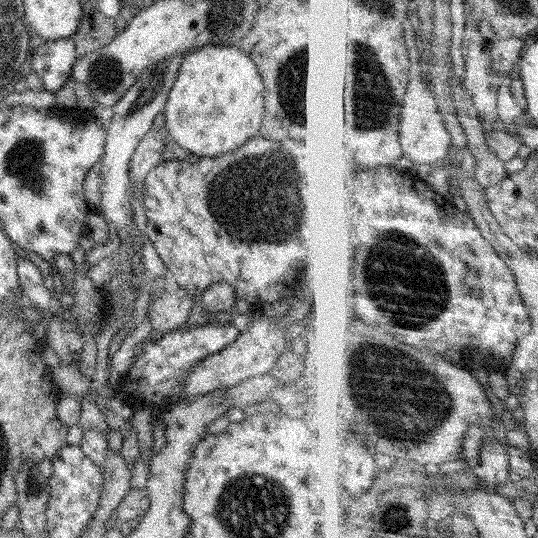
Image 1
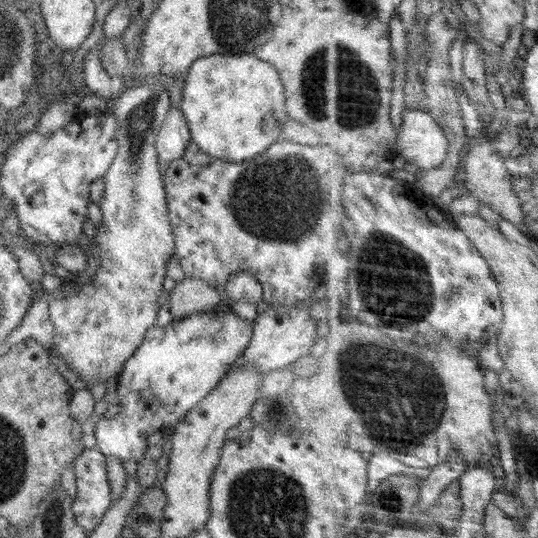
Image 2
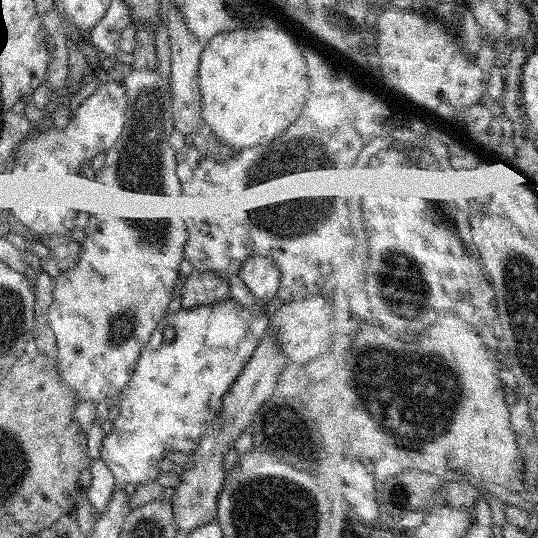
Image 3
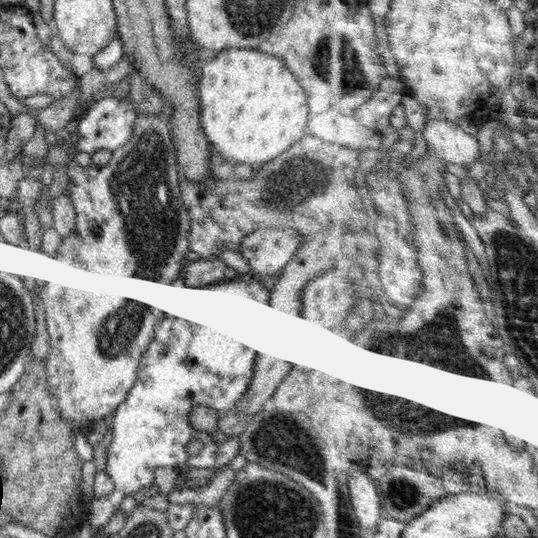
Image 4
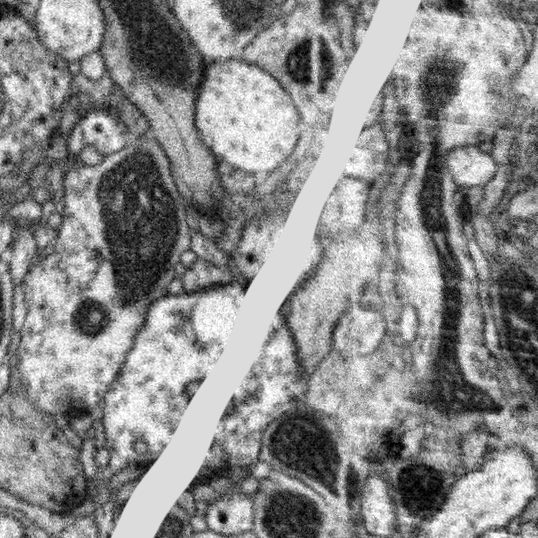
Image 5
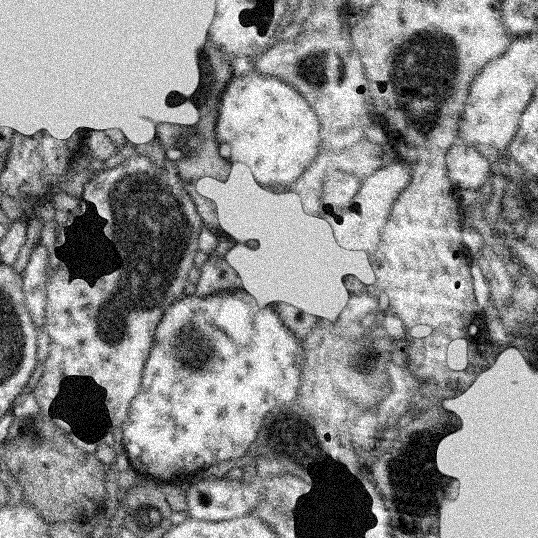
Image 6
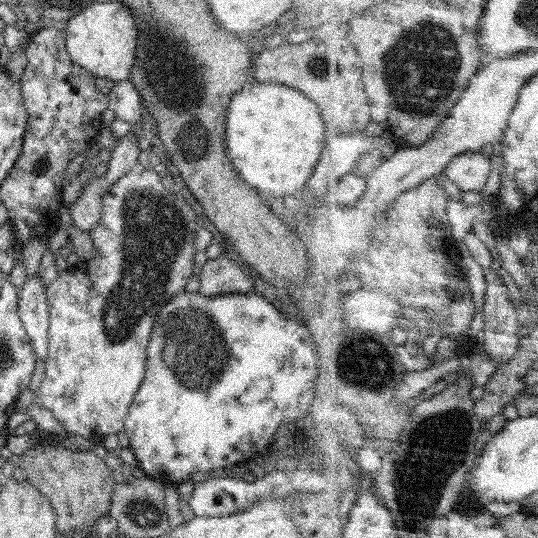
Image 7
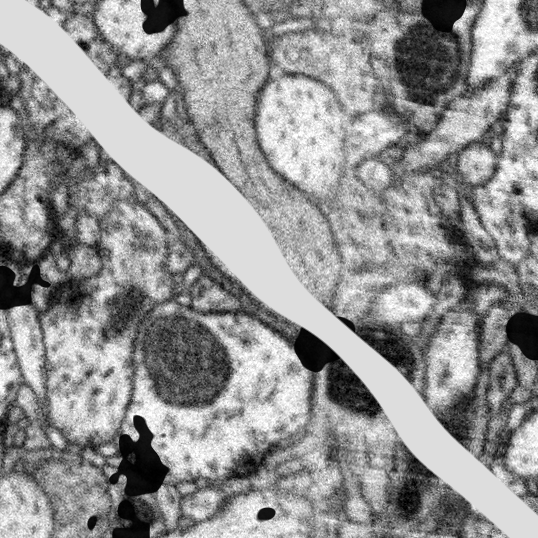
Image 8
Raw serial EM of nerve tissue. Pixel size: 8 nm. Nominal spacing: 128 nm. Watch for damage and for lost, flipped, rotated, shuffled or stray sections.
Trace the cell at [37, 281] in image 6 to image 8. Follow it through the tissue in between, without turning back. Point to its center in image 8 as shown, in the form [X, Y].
[24, 318]

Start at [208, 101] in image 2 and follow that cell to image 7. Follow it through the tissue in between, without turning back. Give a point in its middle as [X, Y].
[276, 137]

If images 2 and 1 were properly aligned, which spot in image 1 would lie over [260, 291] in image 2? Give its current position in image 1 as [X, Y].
[248, 291]

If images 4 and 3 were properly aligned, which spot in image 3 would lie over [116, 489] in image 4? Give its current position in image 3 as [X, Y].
[123, 481]

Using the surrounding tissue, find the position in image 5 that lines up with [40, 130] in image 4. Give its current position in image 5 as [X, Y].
[27, 139]

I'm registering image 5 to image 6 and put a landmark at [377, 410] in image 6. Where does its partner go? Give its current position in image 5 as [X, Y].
[390, 417]

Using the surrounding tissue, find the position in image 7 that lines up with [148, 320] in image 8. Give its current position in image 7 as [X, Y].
[160, 308]

